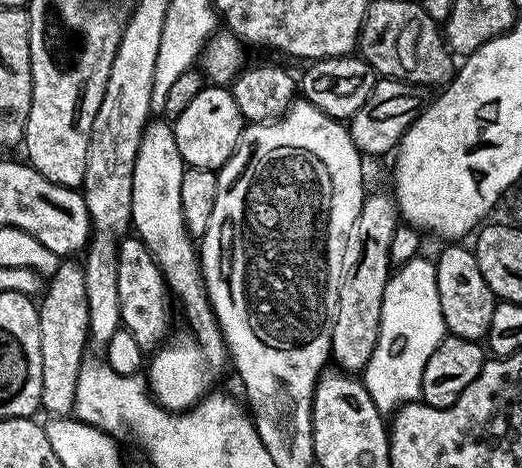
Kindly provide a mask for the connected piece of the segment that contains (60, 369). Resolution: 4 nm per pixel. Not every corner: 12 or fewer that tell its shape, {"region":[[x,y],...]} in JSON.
{"region":[[74,260],[53,267],[38,306],[40,396],[74,413],[90,339],[88,287]]}

